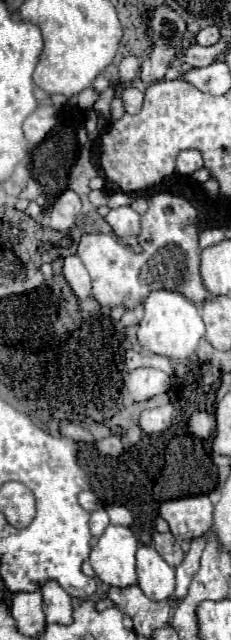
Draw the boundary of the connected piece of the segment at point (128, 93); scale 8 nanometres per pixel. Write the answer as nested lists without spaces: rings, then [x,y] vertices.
[[[126,87],[122,91],[122,101],[124,101],[126,113],[138,113],[142,105],[142,95],[134,95],[134,87]]]

